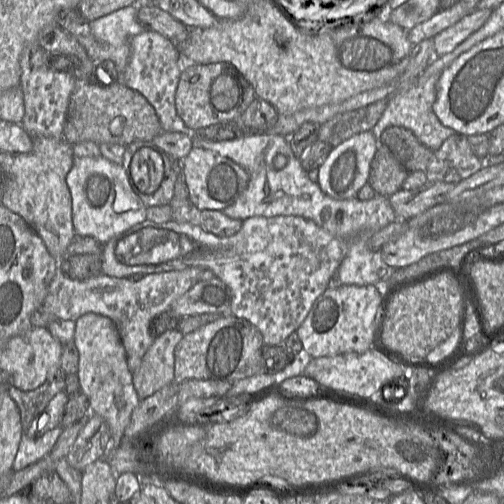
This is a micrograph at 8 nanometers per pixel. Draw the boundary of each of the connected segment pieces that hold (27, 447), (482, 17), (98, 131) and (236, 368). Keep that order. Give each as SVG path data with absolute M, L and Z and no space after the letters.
M60 425L35 439L30 439L26 433L23 433L12 465L12 471L21 471L44 458L52 450L62 432L63 428Z
M481 9L468 13L454 25L433 37L436 57L451 53L460 43L479 30L489 19L494 9Z
M76 79L71 93L63 138L72 146L79 142L120 144L151 142L162 128L154 108L139 92L124 84L100 86L89 80Z
M223 316L183 336L174 351L174 383L186 380L214 380L235 383L258 374L264 346L260 331L249 321Z

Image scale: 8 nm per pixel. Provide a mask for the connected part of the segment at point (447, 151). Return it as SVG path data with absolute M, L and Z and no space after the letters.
M455 133L434 151L425 174L429 182L457 184L479 171L484 163L485 160L473 153L468 137Z

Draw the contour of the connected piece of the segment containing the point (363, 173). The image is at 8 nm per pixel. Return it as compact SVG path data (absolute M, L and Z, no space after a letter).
M370 131L356 134L334 147L318 168L318 185L322 192L336 200L356 198L359 190L368 183L371 161L379 141Z

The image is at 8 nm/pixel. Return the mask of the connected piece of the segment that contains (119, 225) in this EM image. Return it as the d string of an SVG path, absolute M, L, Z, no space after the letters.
M103 156L74 158L66 176L72 201L75 234L92 237L101 245L146 220L147 206L133 191L122 165Z

